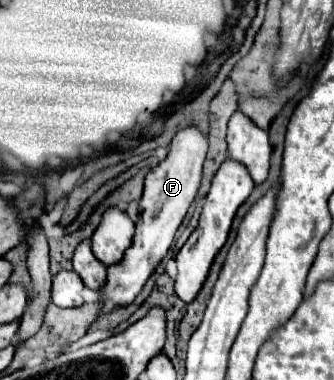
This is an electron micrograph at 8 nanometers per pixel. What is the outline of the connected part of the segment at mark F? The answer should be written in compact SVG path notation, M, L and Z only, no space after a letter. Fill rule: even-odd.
M188 127L176 133L176 137L170 143L168 157L148 171L146 183L144 183L144 195L140 199L140 217L136 223L136 235L134 245L130 247L130 253L126 253L126 261L122 265L114 265L114 269L108 269L108 281L102 287L102 315L110 313L114 307L124 307L134 301L134 297L140 293L152 271L158 267L158 263L168 253L174 233L178 231L190 203L196 197L196 191L200 187L202 177L202 163L206 159L208 151L208 137L204 137L198 129Z

